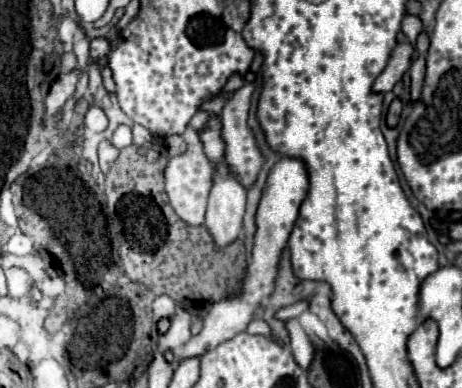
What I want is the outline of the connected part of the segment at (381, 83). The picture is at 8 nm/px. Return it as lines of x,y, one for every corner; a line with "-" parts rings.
403,41
403,43
397,43
391,57
389,57
389,63
387,67
383,69
383,73
377,77
375,81
375,91
379,93
387,93
393,89
393,85
403,77
403,73
411,67
411,59
413,59
413,53
415,53
415,45
409,43
409,41

